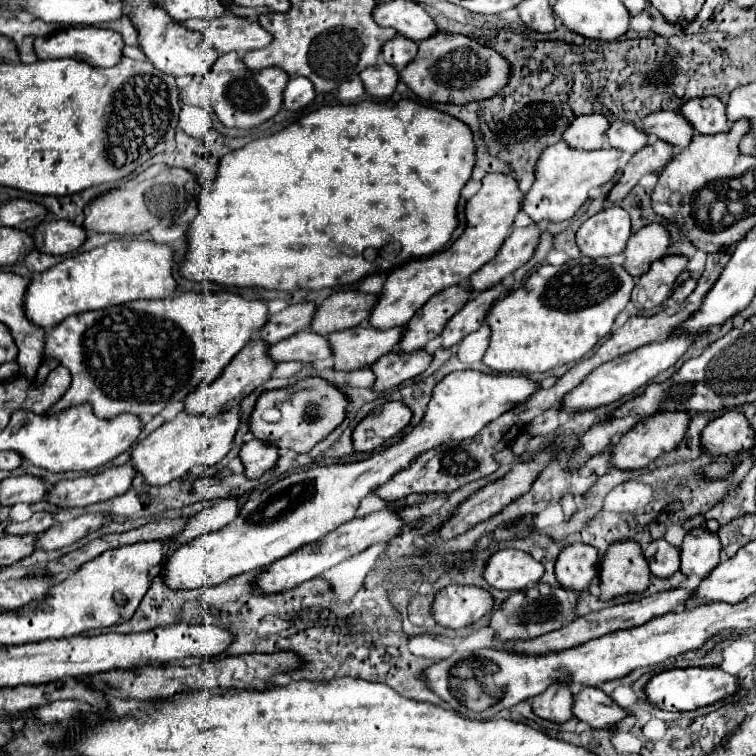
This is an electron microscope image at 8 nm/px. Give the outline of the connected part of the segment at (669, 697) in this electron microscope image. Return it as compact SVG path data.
M673 668L661 674L655 674L643 688L645 698L651 706L657 706L667 712L687 712L697 710L701 706L723 700L739 690L739 682L735 676L723 672L721 668Z

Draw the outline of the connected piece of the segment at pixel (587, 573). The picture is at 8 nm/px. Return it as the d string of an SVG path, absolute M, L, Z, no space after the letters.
M571 544L559 552L555 562L557 580L569 590L587 590L599 572L599 552L589 544Z

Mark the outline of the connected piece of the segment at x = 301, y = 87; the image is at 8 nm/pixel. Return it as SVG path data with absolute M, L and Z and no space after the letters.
M293 78L289 80L287 88L285 88L285 98L283 98L283 106L285 110L303 110L305 106L309 106L315 98L315 88L311 80L305 78Z

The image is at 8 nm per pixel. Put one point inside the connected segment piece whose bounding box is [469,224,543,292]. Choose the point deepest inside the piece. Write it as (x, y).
(517, 250)

